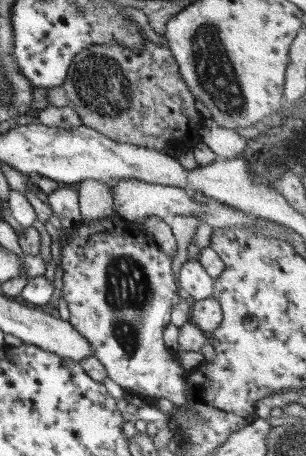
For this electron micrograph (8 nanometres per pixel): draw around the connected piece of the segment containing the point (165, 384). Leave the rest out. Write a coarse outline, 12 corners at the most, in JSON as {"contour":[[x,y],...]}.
{"contour":[[114,215],[62,247],[69,324],[125,391],[184,406],[171,258]]}

